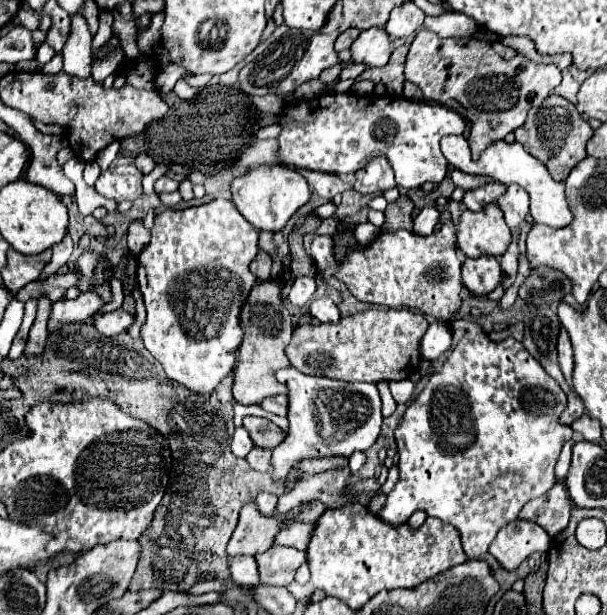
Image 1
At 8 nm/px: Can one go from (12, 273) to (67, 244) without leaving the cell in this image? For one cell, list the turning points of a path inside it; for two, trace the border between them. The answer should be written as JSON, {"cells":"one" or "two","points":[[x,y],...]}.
{"cells":"two","points":[[39,280],[43,267],[45,267],[45,265],[47,265],[47,263],[49,263],[49,261],[51,260],[51,248]]}

